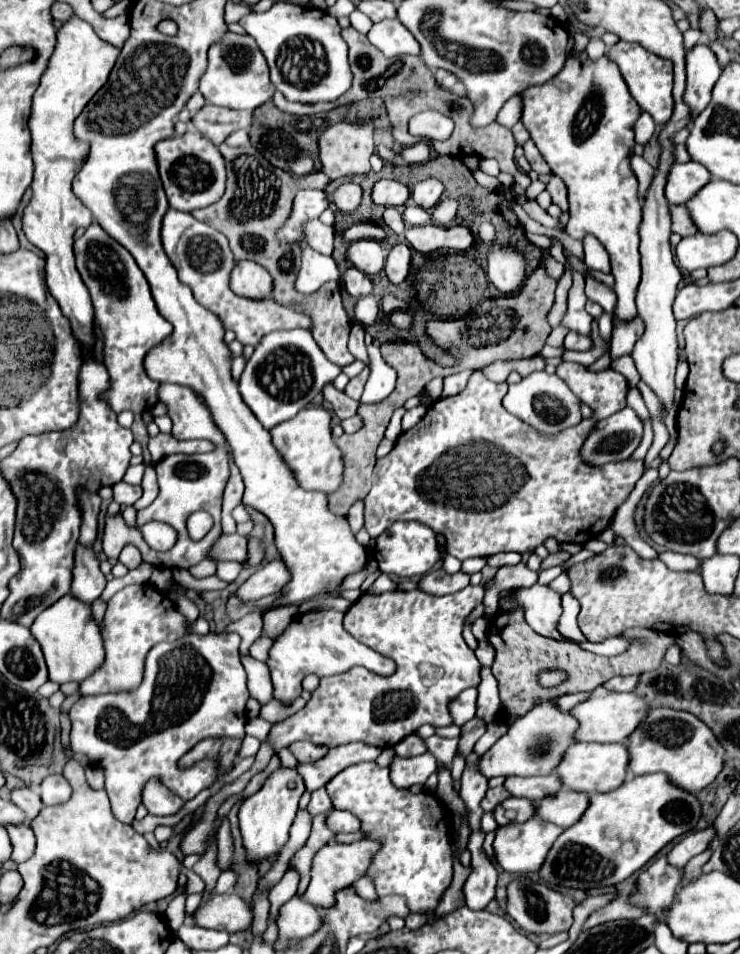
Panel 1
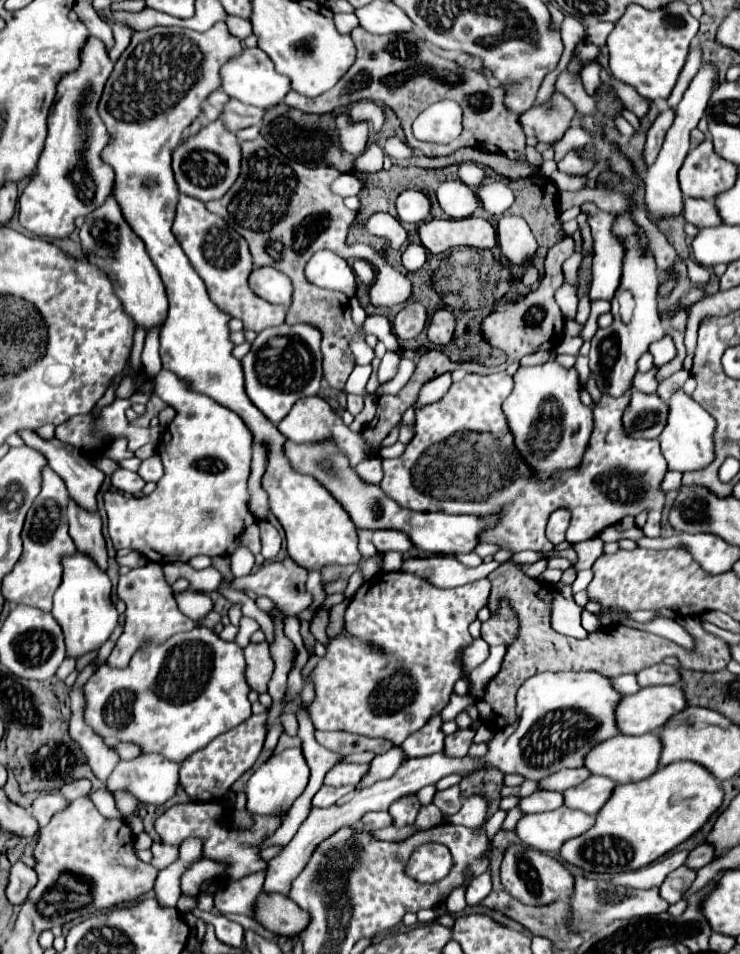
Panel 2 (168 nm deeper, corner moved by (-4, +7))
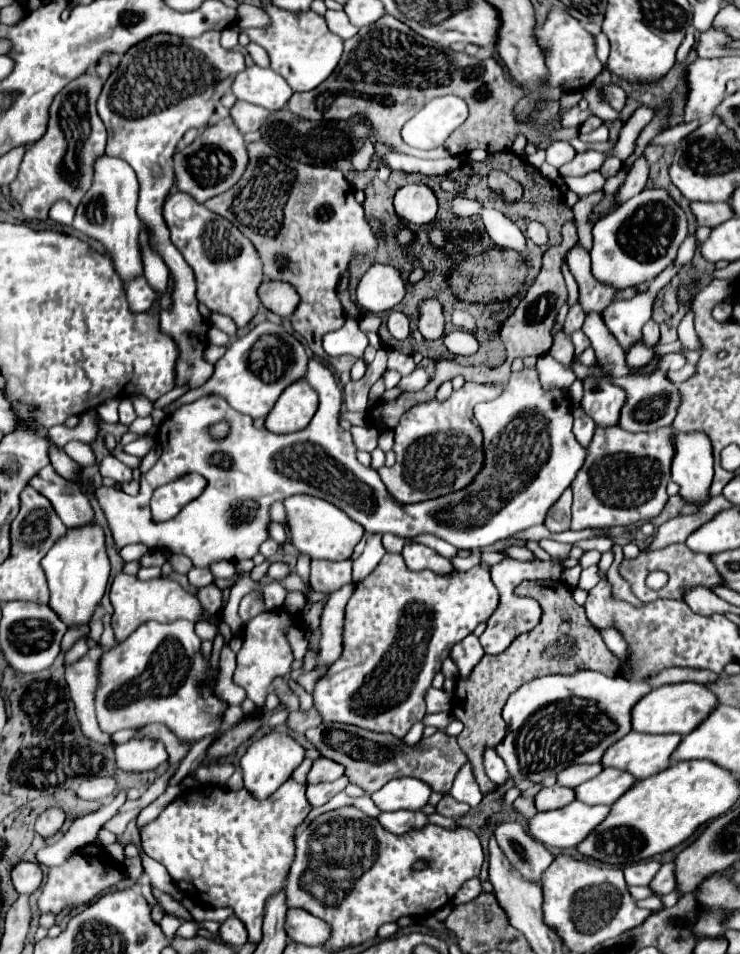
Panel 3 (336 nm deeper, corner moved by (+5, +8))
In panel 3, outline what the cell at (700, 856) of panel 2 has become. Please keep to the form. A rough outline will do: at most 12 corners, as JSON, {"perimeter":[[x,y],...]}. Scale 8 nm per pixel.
{"perimeter":[[662,864],[650,890],[666,896],[674,890],[674,864]]}

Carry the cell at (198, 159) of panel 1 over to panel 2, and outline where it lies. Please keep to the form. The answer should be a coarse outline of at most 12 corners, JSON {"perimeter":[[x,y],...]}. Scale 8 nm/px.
{"perimeter":[[217,119],[173,151],[183,195],[219,199],[239,175],[237,137]]}

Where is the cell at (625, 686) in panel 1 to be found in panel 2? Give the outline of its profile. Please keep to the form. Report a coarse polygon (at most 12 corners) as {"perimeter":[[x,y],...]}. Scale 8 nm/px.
{"perimeter":[[665,663],[637,673],[639,687],[673,685],[679,681],[677,667]]}

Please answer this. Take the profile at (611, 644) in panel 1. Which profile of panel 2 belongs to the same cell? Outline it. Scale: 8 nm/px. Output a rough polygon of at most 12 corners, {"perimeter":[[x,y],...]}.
{"perimeter":[[582,612],[582,626],[589,633],[603,629],[593,613]]}

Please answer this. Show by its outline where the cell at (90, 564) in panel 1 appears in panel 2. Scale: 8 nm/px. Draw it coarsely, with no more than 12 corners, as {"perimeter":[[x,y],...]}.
{"perimeter":[[69,505],[69,535],[77,551],[107,569],[101,517]]}

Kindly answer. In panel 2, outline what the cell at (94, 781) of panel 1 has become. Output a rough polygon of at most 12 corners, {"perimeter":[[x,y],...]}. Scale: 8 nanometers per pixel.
{"perimeter":[[159,755],[121,759],[107,791],[127,789],[163,805],[179,787],[179,763]]}

